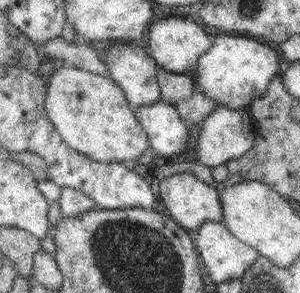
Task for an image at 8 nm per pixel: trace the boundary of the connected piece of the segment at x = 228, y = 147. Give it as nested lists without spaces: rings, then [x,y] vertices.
[[[219,105],[202,124],[199,138],[196,142],[196,158],[202,165],[216,167],[226,164],[230,160],[242,157],[252,146],[254,146],[254,127],[250,123],[246,109],[228,109]]]

